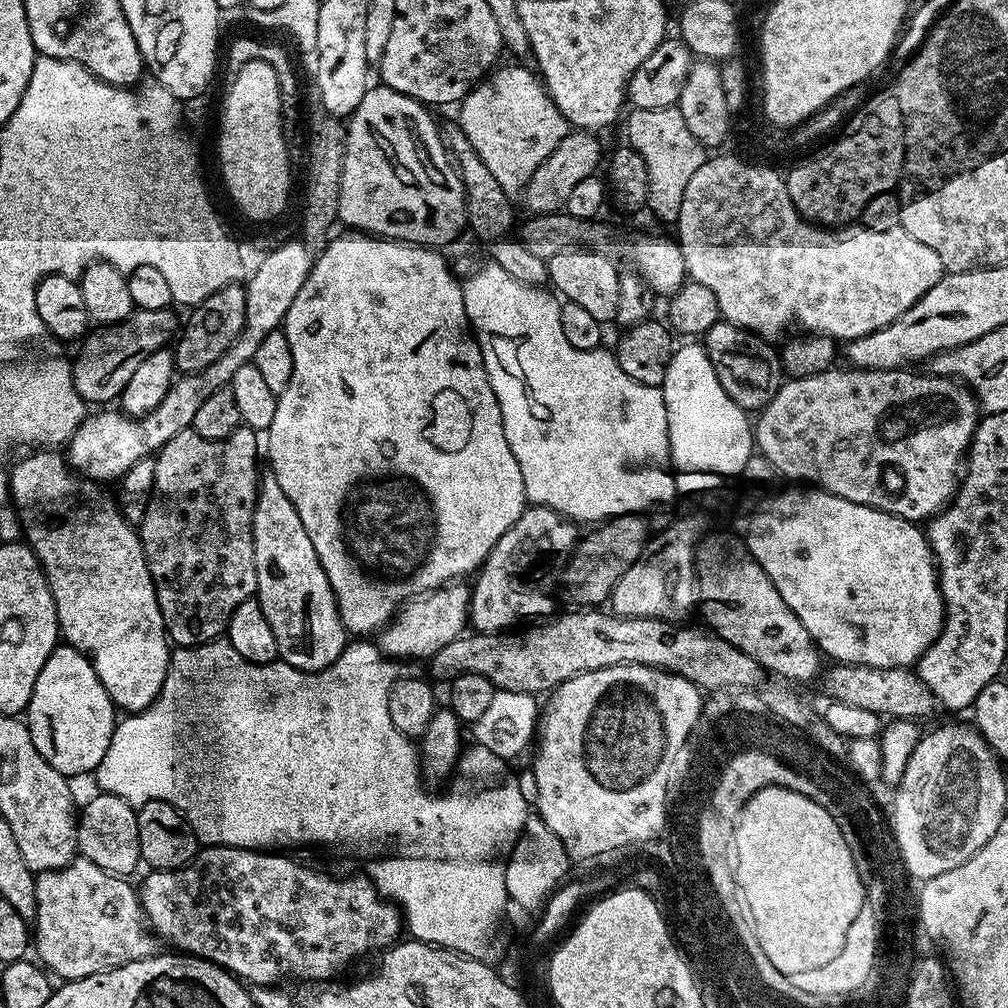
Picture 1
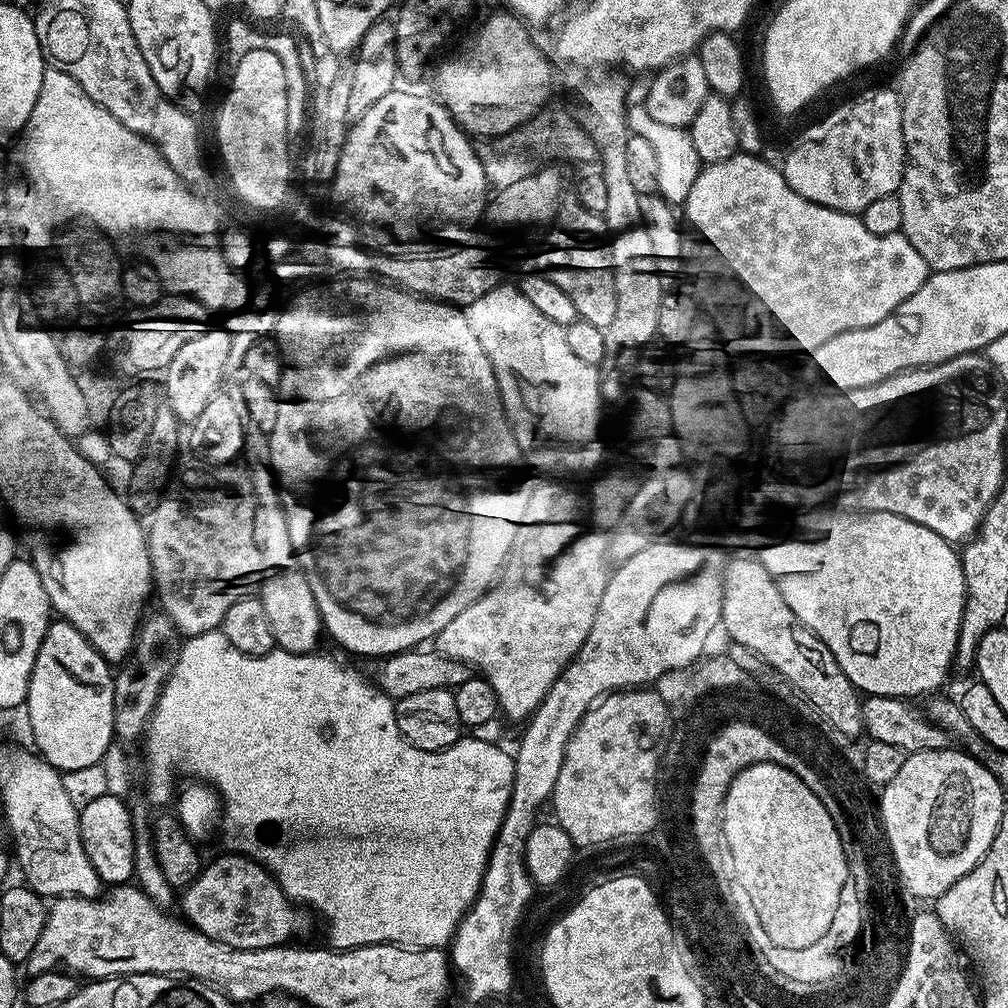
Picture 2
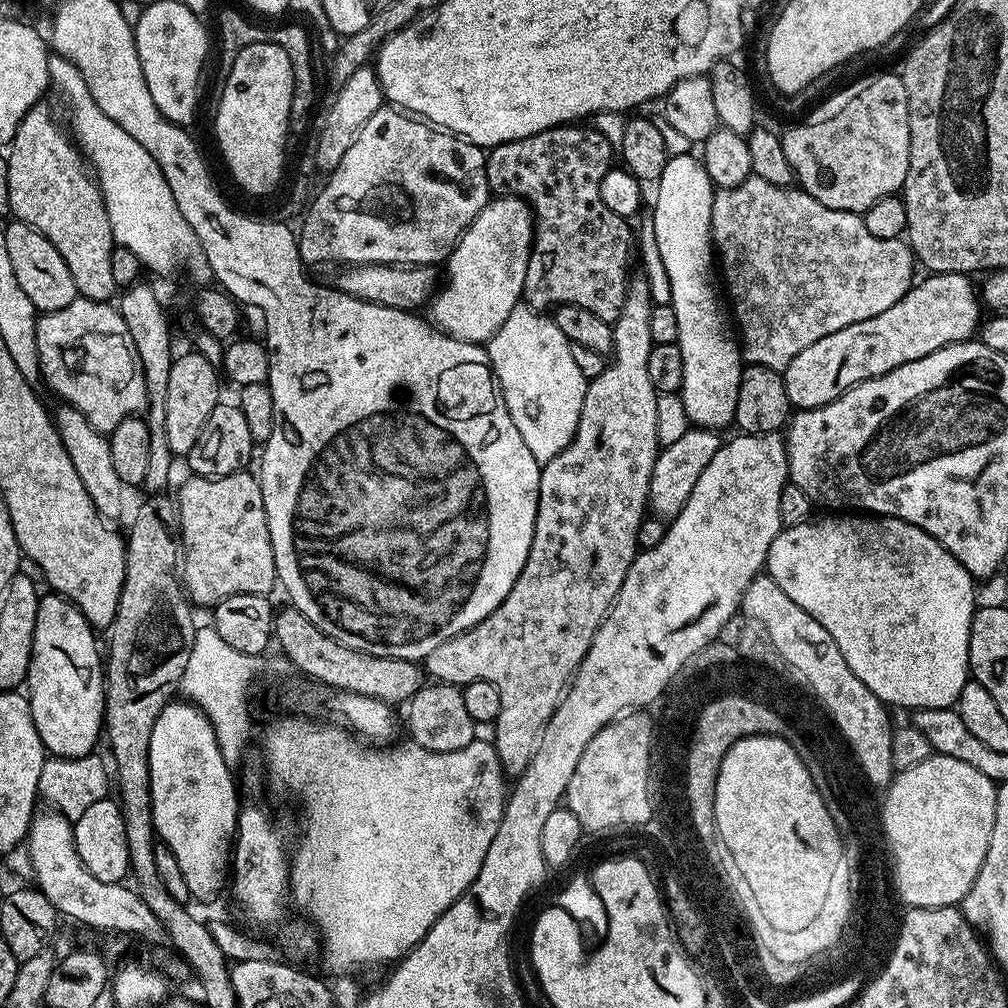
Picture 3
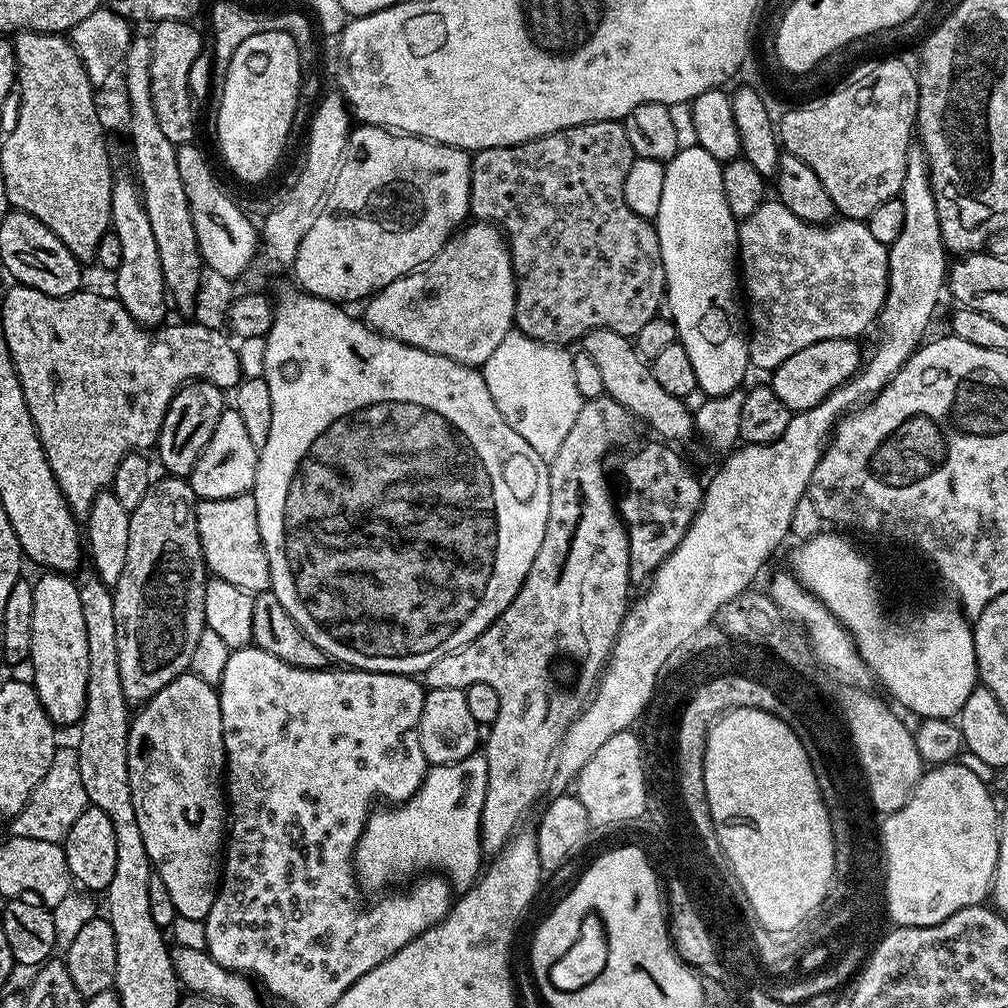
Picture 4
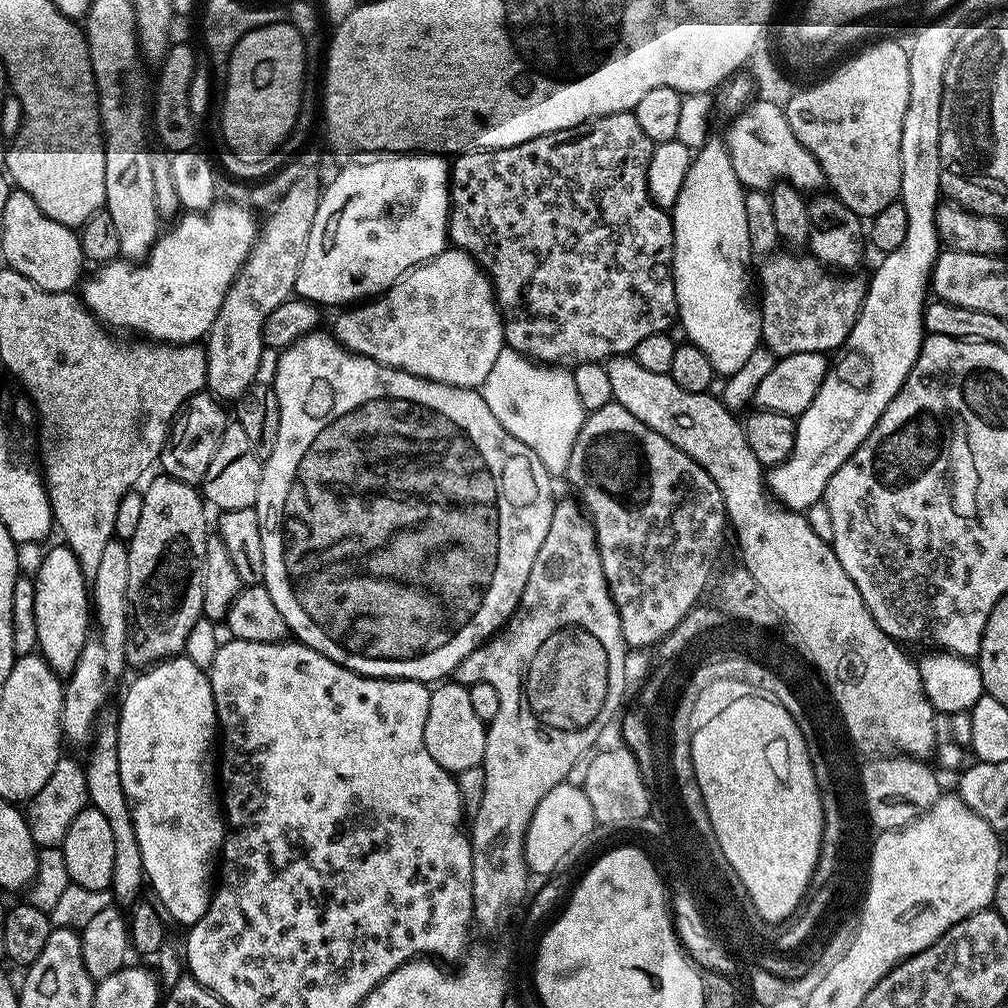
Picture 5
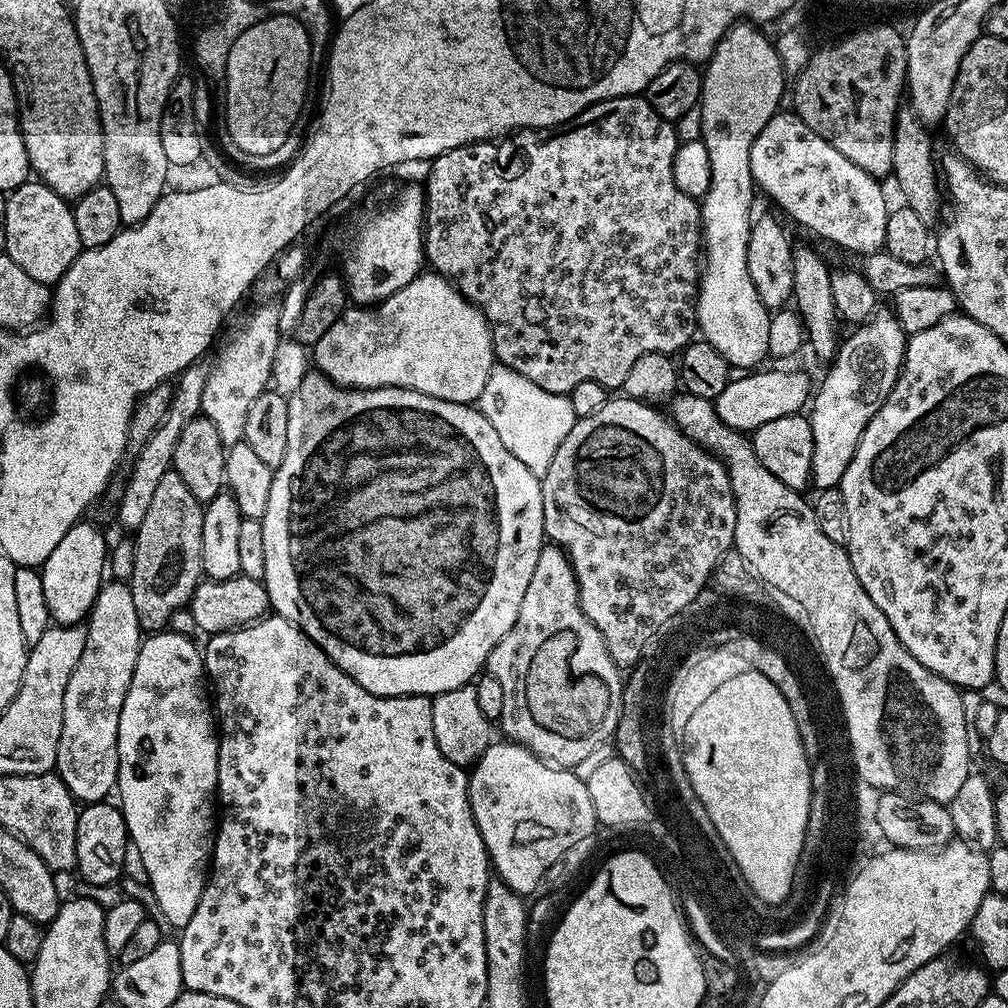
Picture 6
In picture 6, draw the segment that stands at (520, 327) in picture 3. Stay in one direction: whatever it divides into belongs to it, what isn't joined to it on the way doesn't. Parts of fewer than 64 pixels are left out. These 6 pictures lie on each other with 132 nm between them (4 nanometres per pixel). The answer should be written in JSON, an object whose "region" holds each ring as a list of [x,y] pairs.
{"region":[[[497,363],[490,370],[490,378],[486,378],[478,407],[490,426],[498,430],[502,446],[506,446],[506,450],[510,450],[518,462],[523,462],[533,474],[541,478],[546,470],[550,470],[550,462],[554,462],[558,446],[566,442],[566,434],[570,434],[578,419],[567,395],[559,396],[550,390],[542,390],[542,386],[534,386],[530,378],[522,378],[522,374],[502,363]]]}

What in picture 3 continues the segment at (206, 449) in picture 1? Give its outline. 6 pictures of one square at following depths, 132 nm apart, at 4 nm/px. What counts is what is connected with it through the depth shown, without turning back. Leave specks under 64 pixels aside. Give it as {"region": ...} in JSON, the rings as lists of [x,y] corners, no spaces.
{"region":[[[241,470],[225,476],[189,475],[188,481],[176,496],[174,512],[180,515],[178,540],[182,545],[182,583],[193,605],[221,604],[234,594],[258,594],[263,596],[277,587],[274,550],[270,542],[270,530],[266,522],[266,510],[262,502],[259,479],[251,471]]]}

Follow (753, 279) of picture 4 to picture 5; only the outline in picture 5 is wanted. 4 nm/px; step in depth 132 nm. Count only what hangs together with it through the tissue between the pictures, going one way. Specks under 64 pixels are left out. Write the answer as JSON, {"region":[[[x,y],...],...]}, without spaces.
{"region":[[[780,250],[767,257],[760,268],[760,292],[758,288],[758,307],[760,309],[760,335],[763,347],[776,357],[807,352],[832,354],[846,342],[850,330],[860,313],[866,291],[865,281],[856,274],[837,274],[829,270],[811,254],[797,254],[792,250]]]}

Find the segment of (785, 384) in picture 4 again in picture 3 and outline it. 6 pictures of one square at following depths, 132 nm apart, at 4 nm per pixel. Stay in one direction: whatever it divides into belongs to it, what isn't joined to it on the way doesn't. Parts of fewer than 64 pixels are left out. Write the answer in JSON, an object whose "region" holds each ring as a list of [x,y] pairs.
{"region":[[[937,272],[925,275],[925,280],[913,283],[912,288],[890,310],[882,310],[874,318],[866,318],[866,322],[854,322],[854,326],[846,326],[834,334],[826,334],[826,338],[818,338],[814,346],[806,346],[798,358],[794,358],[782,370],[786,382],[786,394],[790,398],[793,409],[817,408],[838,398],[847,388],[885,376],[890,370],[902,366],[906,362],[914,362],[918,358],[926,358],[926,354],[934,354],[934,350],[942,350],[951,344],[961,344],[964,340],[973,339],[982,323],[982,301],[977,289],[972,288],[969,277],[965,274],[946,274]]]}

